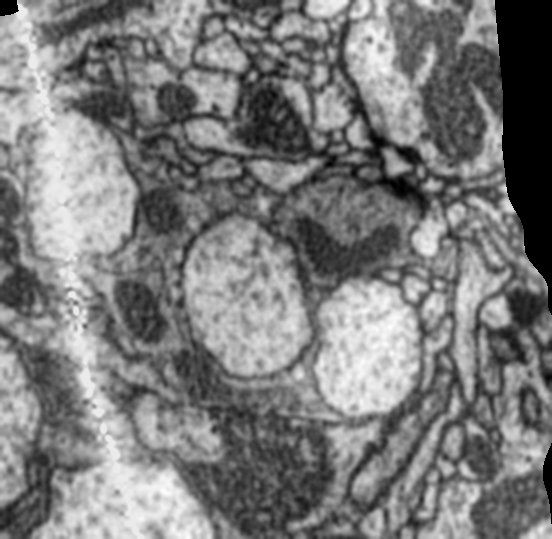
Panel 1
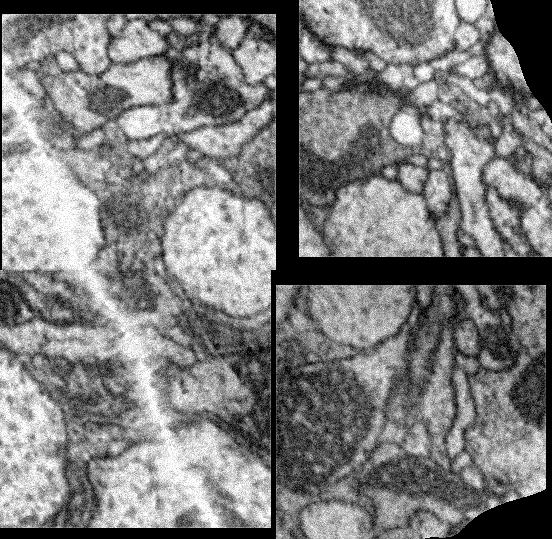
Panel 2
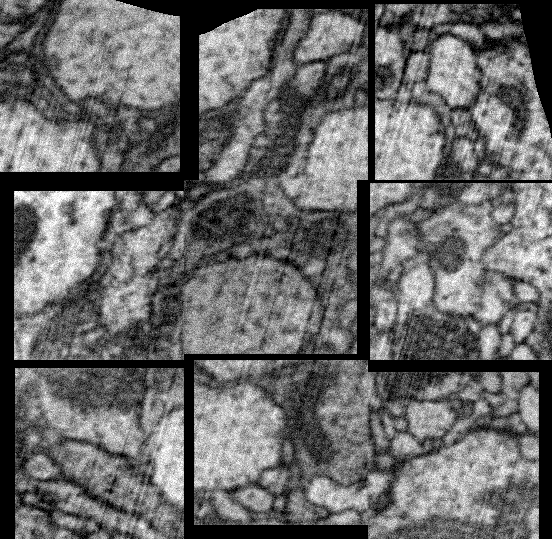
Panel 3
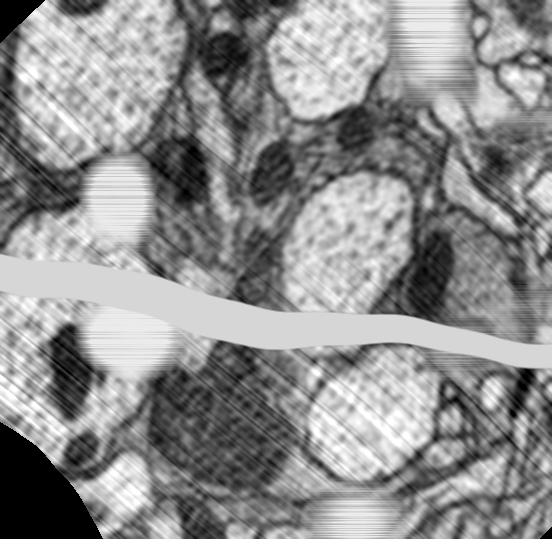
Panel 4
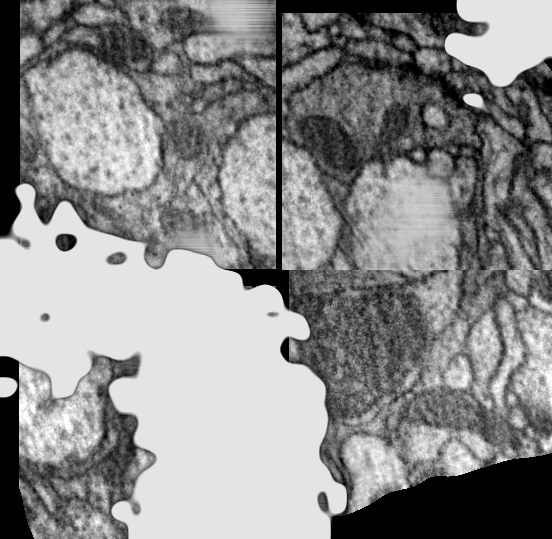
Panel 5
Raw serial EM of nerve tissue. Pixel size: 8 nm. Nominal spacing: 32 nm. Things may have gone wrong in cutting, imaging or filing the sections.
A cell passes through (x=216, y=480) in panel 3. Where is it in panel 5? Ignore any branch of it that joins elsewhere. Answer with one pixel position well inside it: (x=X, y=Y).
(x=405, y=241)

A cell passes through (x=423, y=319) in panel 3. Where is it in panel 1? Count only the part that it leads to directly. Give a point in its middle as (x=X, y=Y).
(x=275, y=119)

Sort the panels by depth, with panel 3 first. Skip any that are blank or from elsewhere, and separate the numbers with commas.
3, 1, 2, 4, 5

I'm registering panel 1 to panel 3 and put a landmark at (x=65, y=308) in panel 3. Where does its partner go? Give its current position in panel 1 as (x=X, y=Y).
(x=212, y=499)

